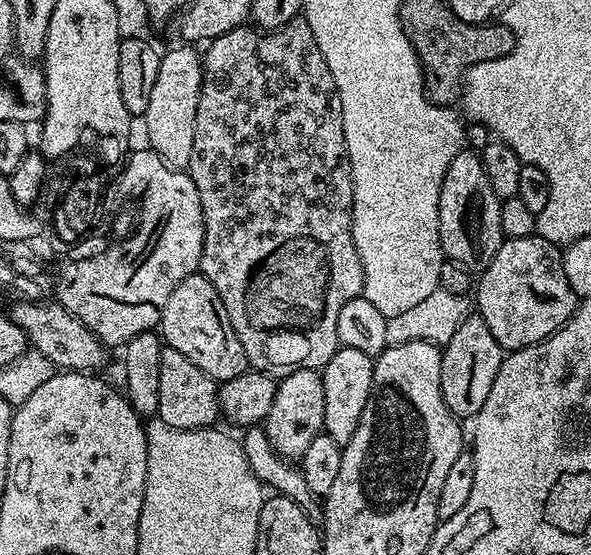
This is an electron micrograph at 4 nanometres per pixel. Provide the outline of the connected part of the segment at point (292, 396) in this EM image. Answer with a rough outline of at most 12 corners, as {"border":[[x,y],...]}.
{"border":[[322,371],[276,383],[261,427],[278,456],[302,461],[323,432]]}

